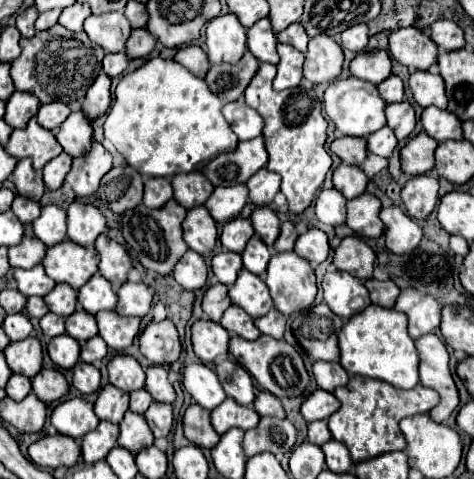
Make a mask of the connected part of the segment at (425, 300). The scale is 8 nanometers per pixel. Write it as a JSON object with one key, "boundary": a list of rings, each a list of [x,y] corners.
{"boundary":[[[405,288],[401,290],[395,308],[409,316],[409,336],[413,340],[439,328],[441,304],[429,294],[421,294],[419,290]]]}

